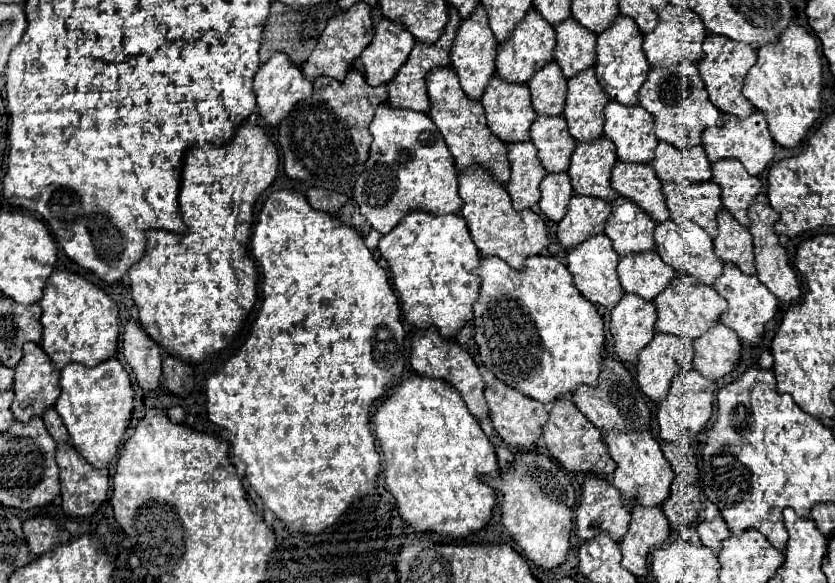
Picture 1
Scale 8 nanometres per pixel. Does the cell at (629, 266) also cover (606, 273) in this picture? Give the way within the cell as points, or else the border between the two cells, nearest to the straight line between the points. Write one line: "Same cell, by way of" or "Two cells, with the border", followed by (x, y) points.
Two cells, with the border (621, 257), (620, 262), (618, 263), (617, 272), (620, 283), (622, 284), (625, 293)

